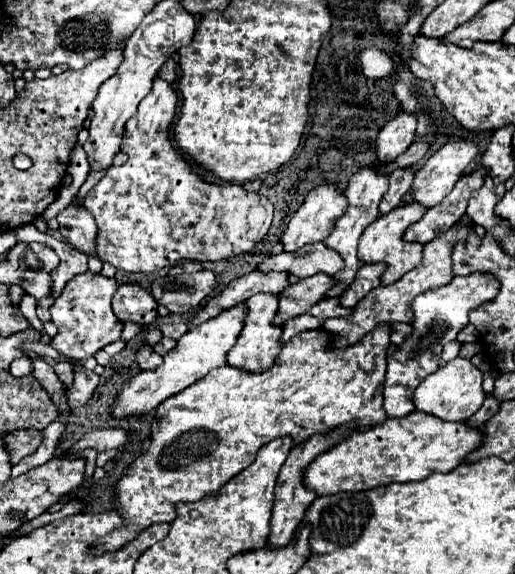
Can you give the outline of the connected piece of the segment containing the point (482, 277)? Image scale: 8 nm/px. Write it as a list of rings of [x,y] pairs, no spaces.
[[[469,274],[469,276],[455,276],[449,284],[423,292],[415,300],[411,300],[413,312],[413,332],[397,346],[397,350],[387,358],[387,374],[383,384],[383,408],[389,418],[403,418],[415,410],[413,406],[413,390],[419,382],[439,368],[441,350],[447,342],[453,342],[461,328],[469,324],[469,312],[479,308],[483,302],[495,298],[499,292],[499,282],[491,274]]]

